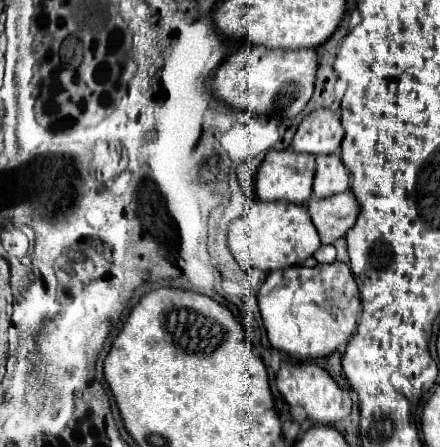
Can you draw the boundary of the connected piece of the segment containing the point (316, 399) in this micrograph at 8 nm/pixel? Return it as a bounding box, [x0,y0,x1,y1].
[276,363,352,425]

